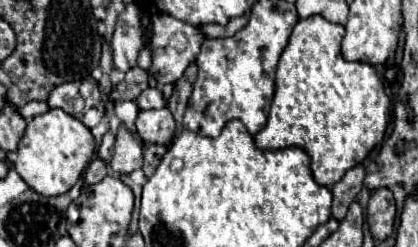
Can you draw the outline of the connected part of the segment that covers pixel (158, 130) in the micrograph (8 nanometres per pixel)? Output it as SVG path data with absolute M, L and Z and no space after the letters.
M167 107L155 111L139 111L137 133L145 143L167 145L175 139L175 119Z

